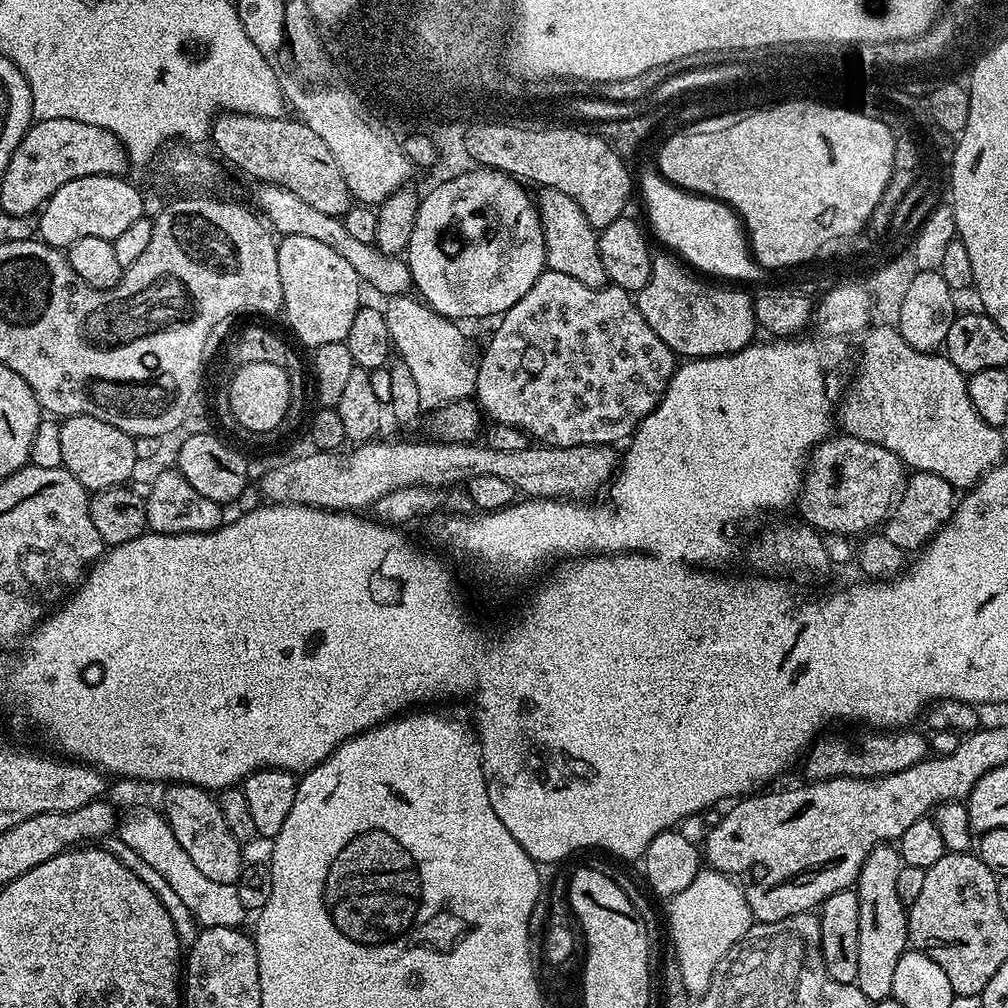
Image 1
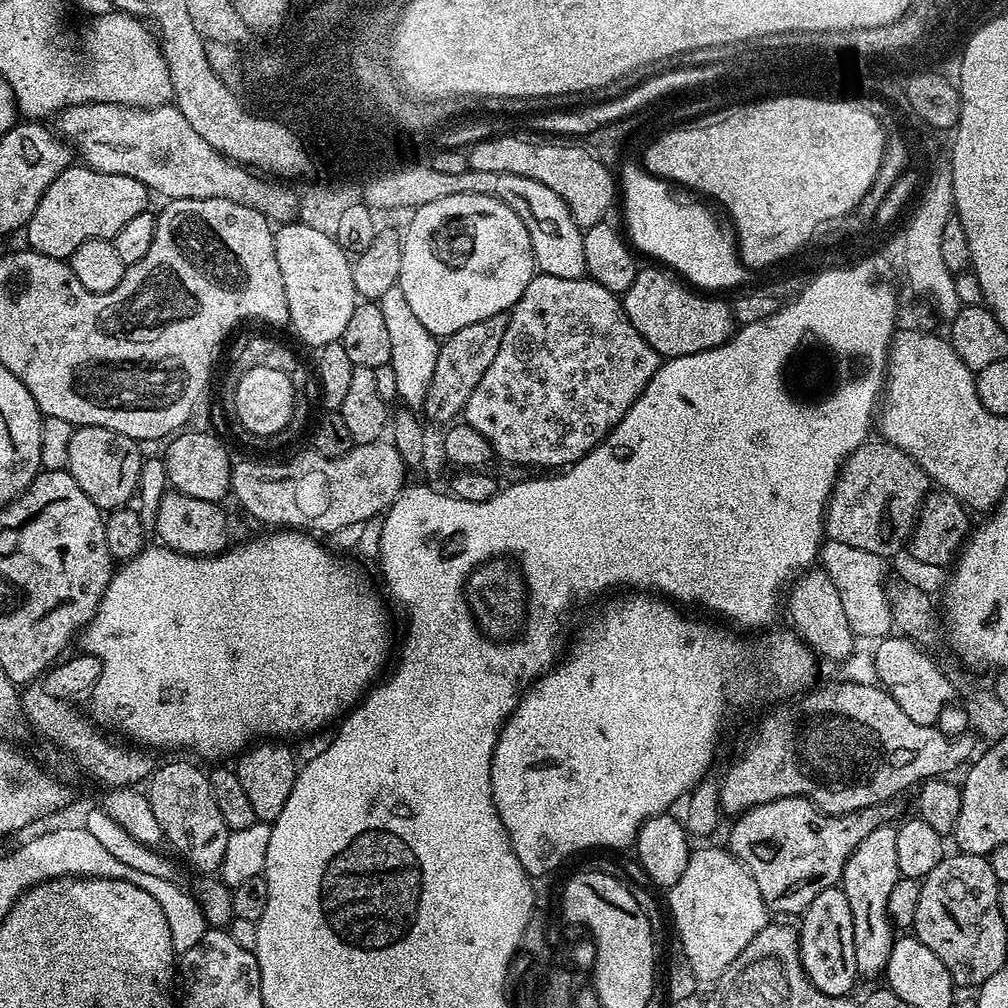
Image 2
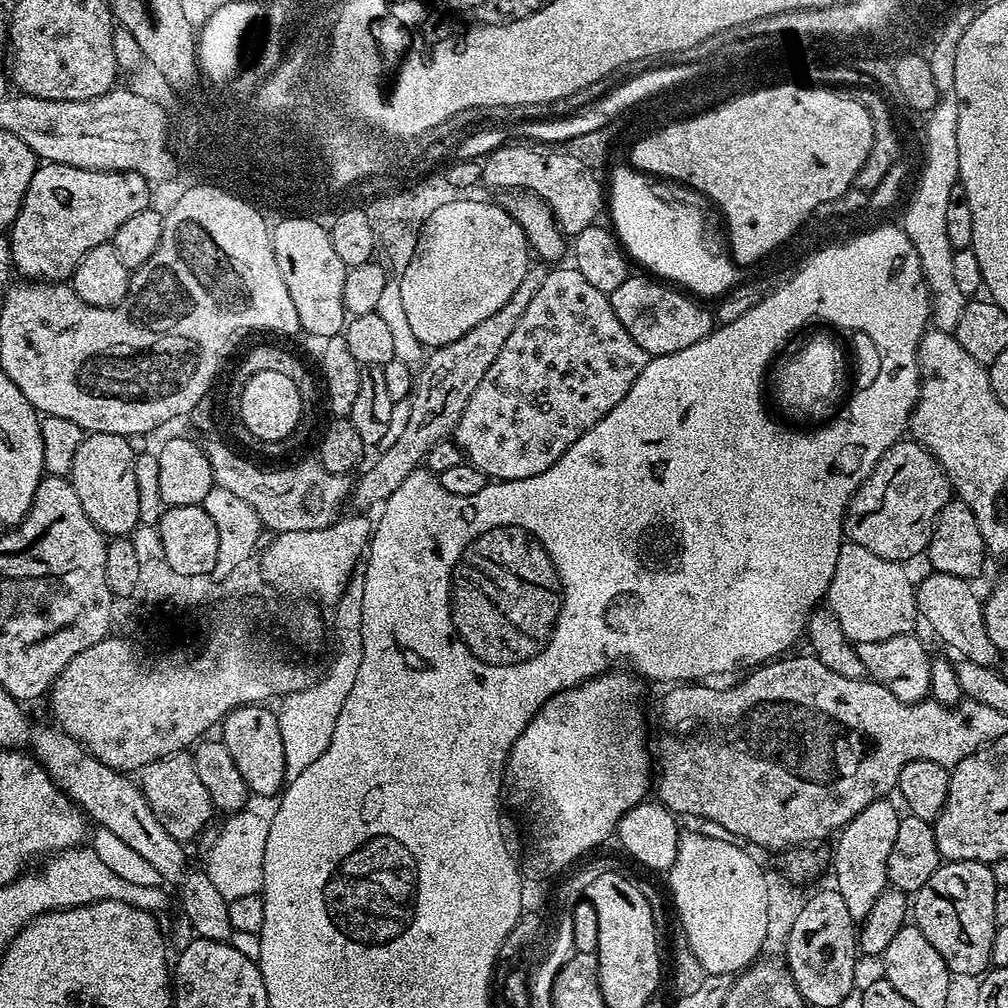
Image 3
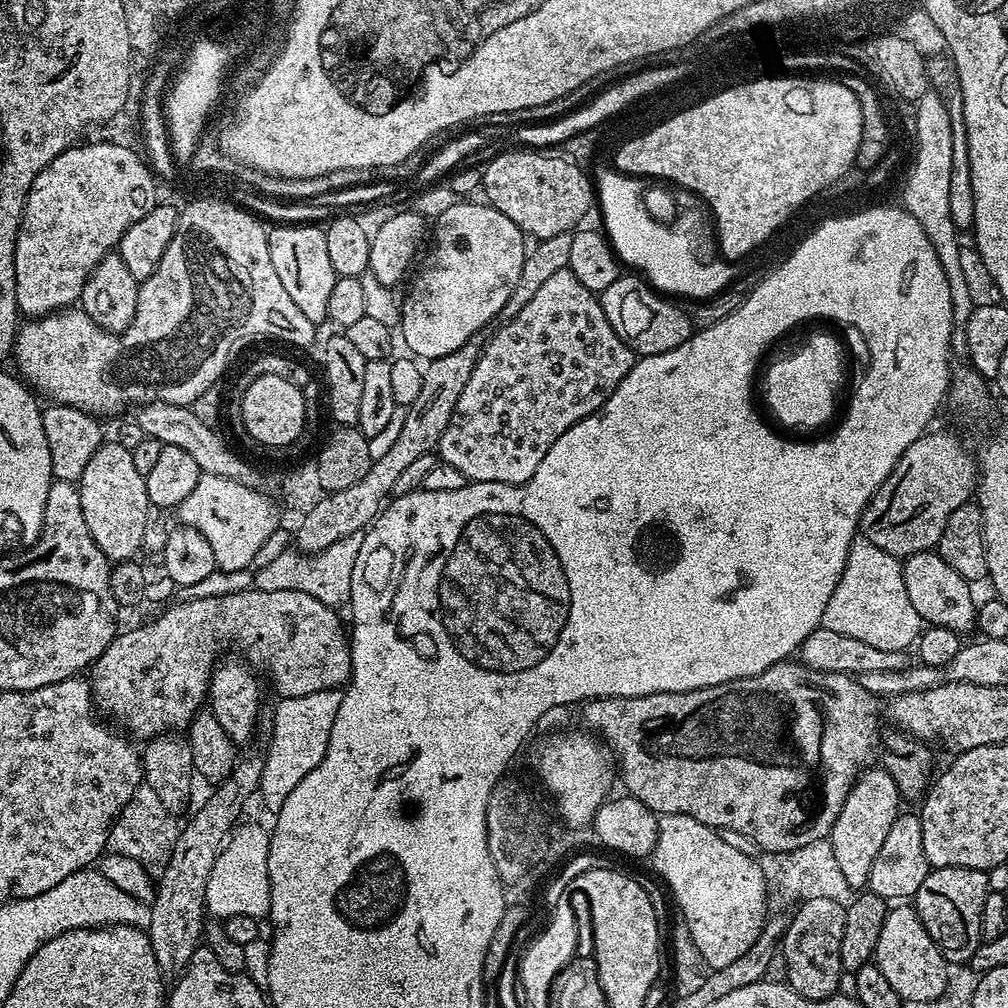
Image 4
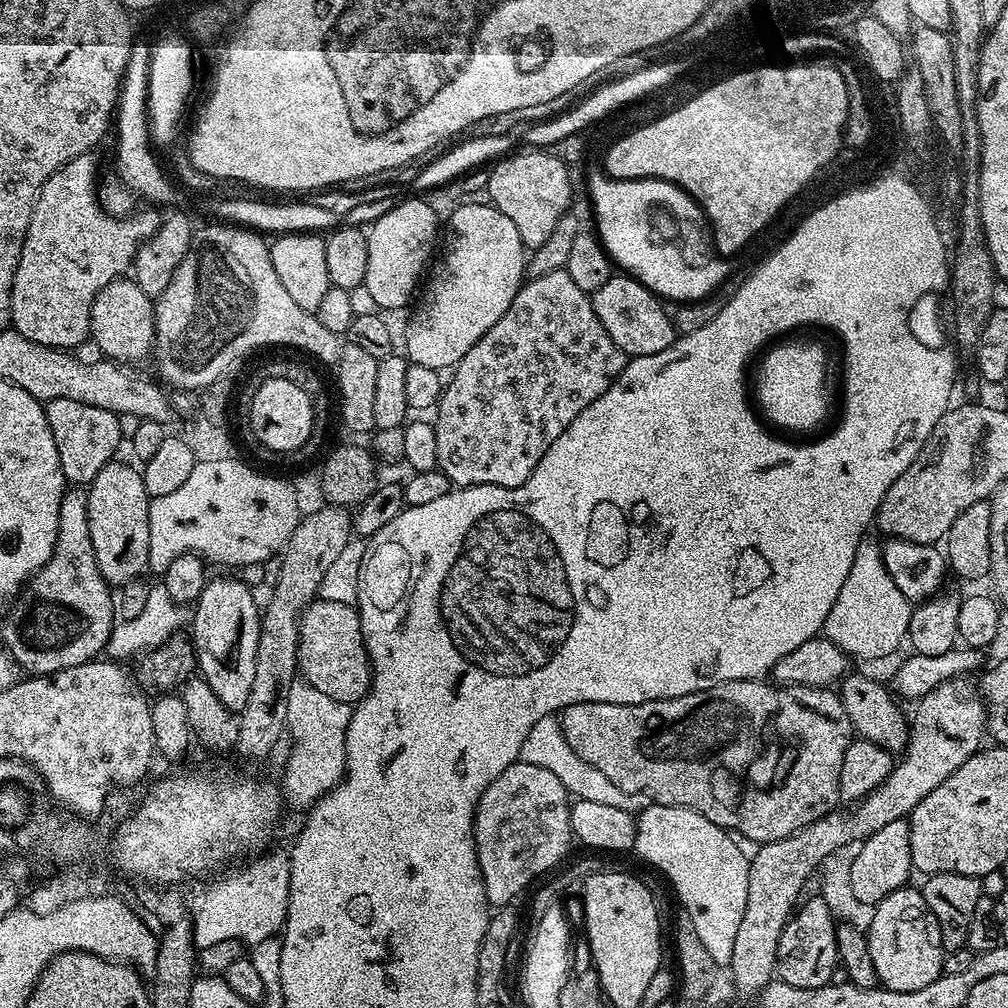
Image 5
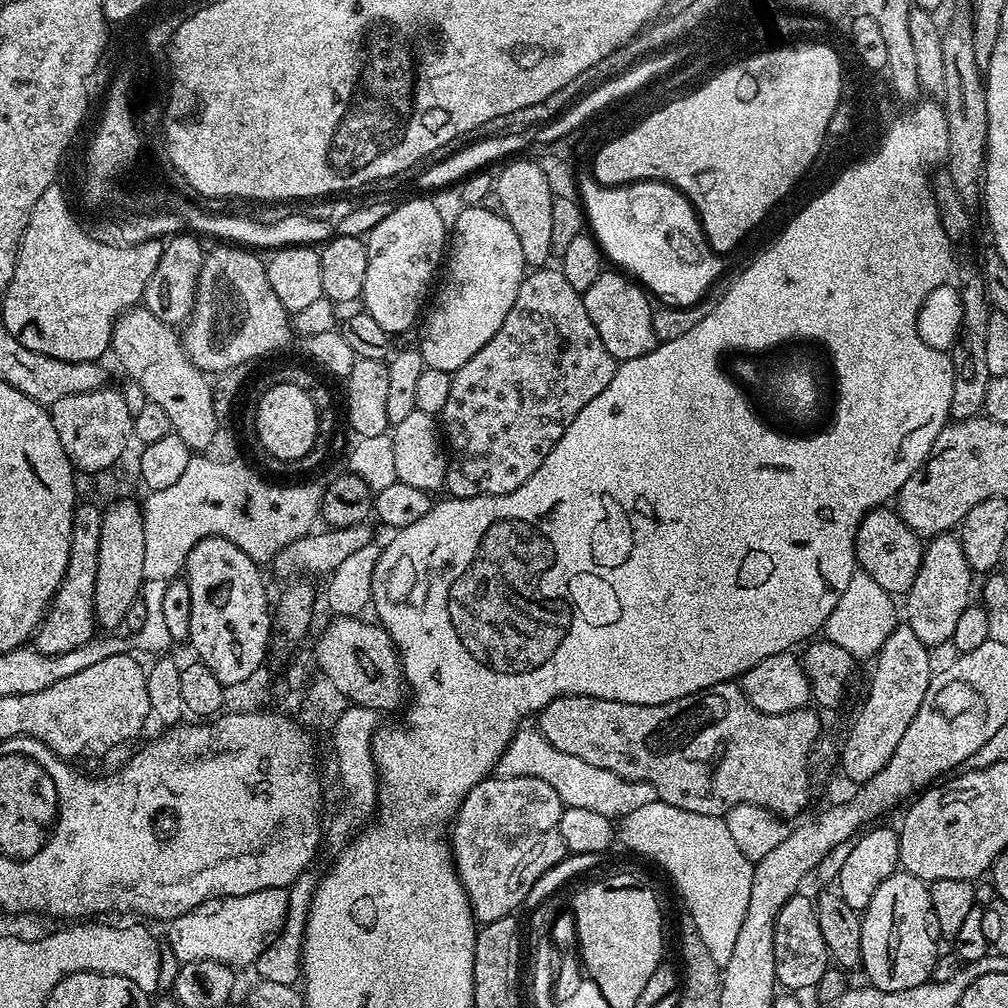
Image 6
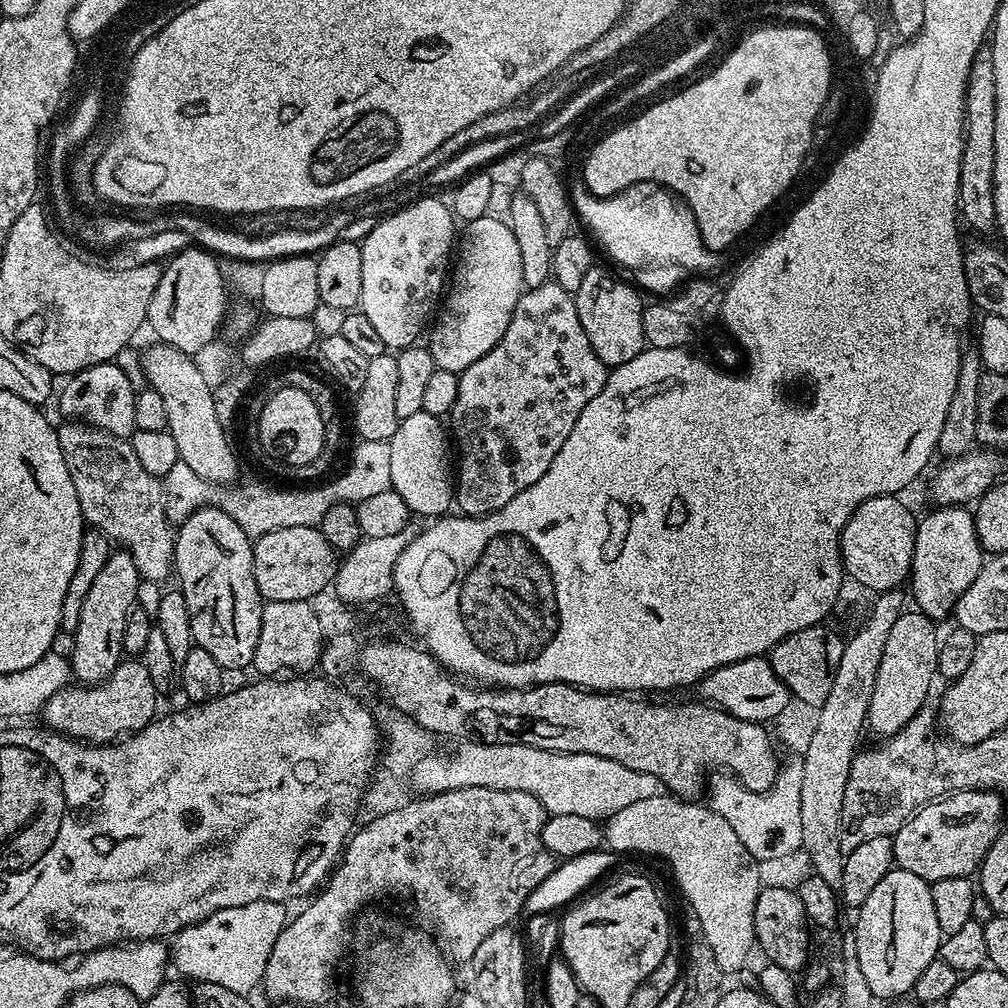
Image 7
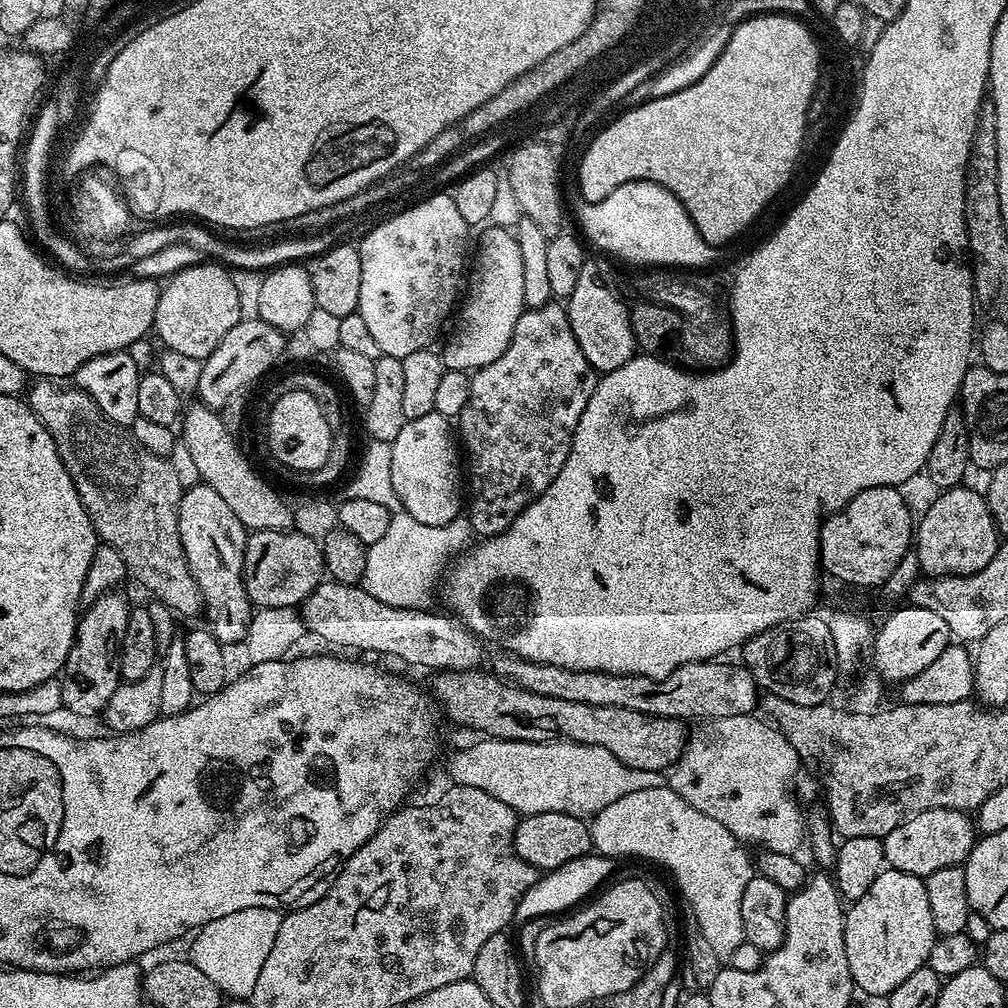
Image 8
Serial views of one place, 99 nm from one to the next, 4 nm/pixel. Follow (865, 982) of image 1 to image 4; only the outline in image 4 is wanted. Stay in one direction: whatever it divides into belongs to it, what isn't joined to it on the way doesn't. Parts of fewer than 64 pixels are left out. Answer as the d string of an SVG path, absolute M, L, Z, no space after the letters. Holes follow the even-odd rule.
M872 766L860 773L830 833L834 857L852 890L860 890L867 885L870 866L874 866L874 857L878 855L890 826L894 826L901 808L898 786L894 786L894 778L890 778L883 767Z

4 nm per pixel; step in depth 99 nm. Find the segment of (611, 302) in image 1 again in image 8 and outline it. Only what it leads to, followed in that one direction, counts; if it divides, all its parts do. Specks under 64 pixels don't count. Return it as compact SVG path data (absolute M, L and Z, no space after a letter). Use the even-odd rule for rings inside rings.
M549 302L541 308L525 310L514 326L510 346L490 366L482 366L470 376L470 398L458 417L458 440L466 457L466 518L477 537L505 532L558 478L558 470L570 454L574 430L590 394L594 394L598 373L586 362L574 330L570 330L568 310L563 303Z

